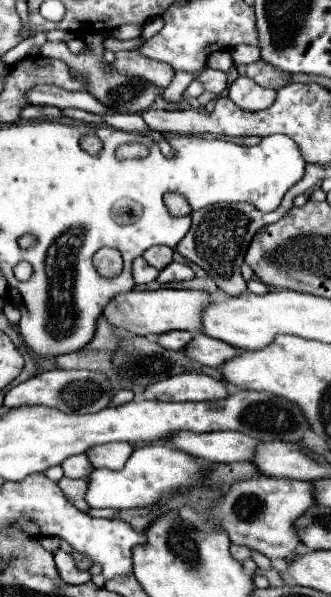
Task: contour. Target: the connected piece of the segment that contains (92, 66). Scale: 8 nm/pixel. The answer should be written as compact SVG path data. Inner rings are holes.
M89 34L87 36L87 46L89 50L83 54L73 54L65 42L45 42L41 46L41 56L47 58L57 58L63 60L69 70L71 76L75 78L83 78L87 84L87 92L93 94L97 100L101 100L101 104L105 104L107 108L113 108L113 112L123 112L123 114L141 114L145 110L151 108L151 104L155 102L155 98L161 94L161 90L155 84L149 84L145 78L137 78L137 76L127 76L127 74L119 74L113 66L105 64L103 60L103 36L99 34ZM129 88L129 90L127 90Z

